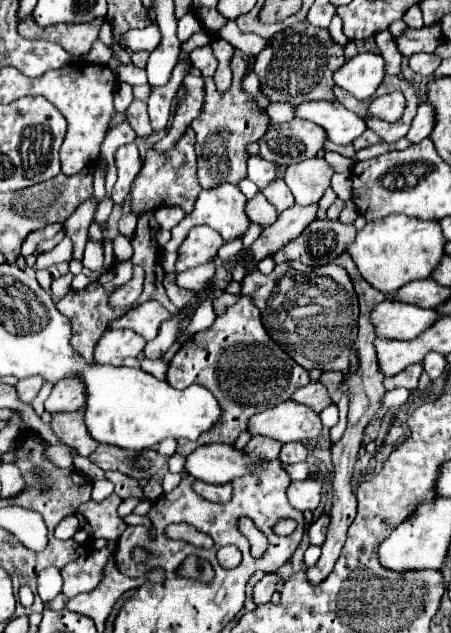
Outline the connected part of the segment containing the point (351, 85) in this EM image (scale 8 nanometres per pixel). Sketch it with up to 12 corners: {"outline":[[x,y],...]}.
{"outline":[[354,56],[334,72],[336,86],[370,98],[384,78],[384,58]]}

